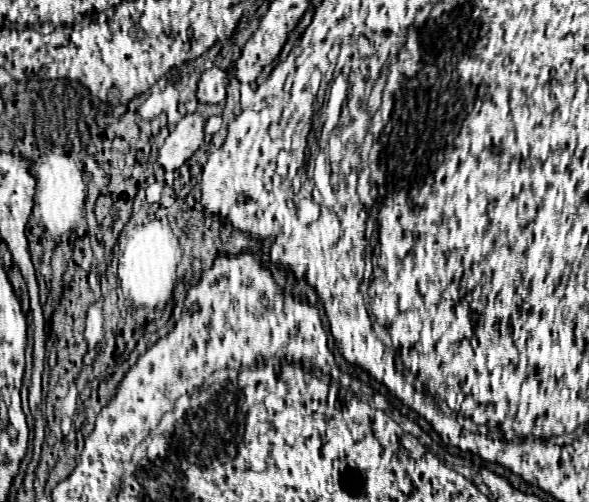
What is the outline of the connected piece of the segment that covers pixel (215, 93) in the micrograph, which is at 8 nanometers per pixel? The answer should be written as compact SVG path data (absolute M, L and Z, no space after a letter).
M219 67L205 71L197 83L197 99L199 103L221 103L225 99L225 83L227 73Z

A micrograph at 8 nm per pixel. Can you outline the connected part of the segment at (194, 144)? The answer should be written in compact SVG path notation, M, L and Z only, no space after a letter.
M189 113L169 133L157 157L159 165L167 173L173 173L177 167L181 167L201 147L205 137L203 123L205 119L199 113Z

